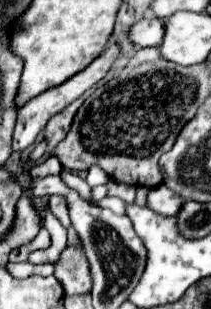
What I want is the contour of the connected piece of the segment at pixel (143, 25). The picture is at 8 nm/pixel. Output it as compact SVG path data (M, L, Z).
M157 17L151 19L141 19L131 27L131 39L139 47L151 47L151 45L161 45L165 37L165 23L159 21Z

